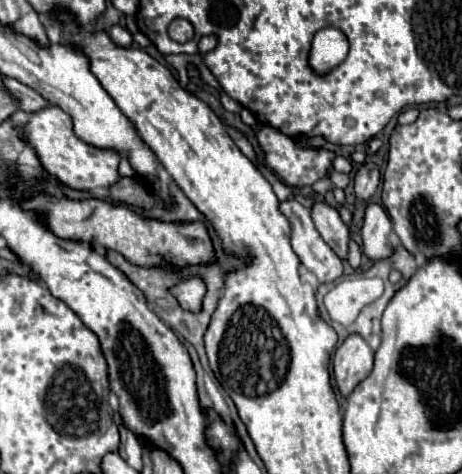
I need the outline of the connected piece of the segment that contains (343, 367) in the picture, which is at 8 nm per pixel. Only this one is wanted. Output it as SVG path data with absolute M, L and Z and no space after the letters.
M350 335L334 353L334 381L338 391L348 397L354 387L370 375L374 363L374 351L360 335Z

